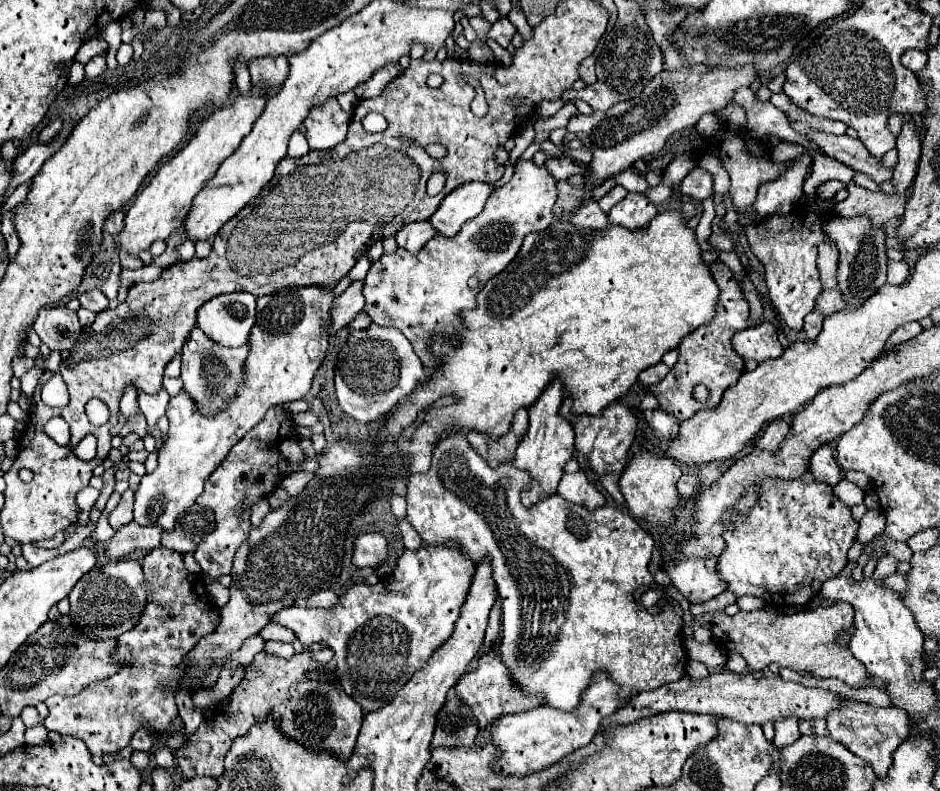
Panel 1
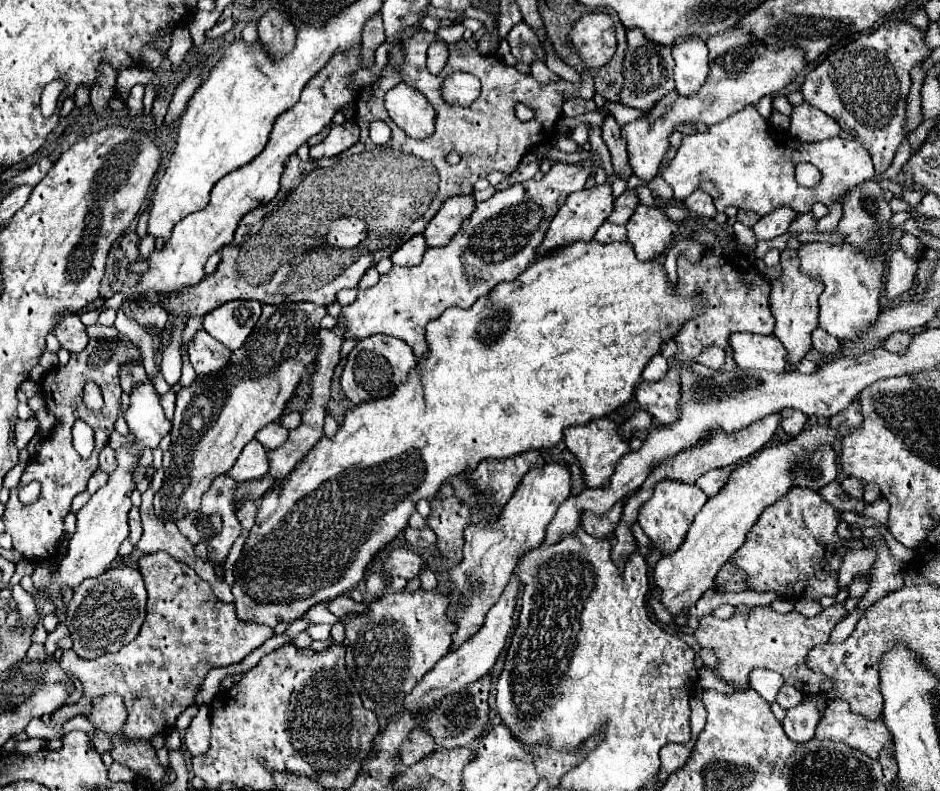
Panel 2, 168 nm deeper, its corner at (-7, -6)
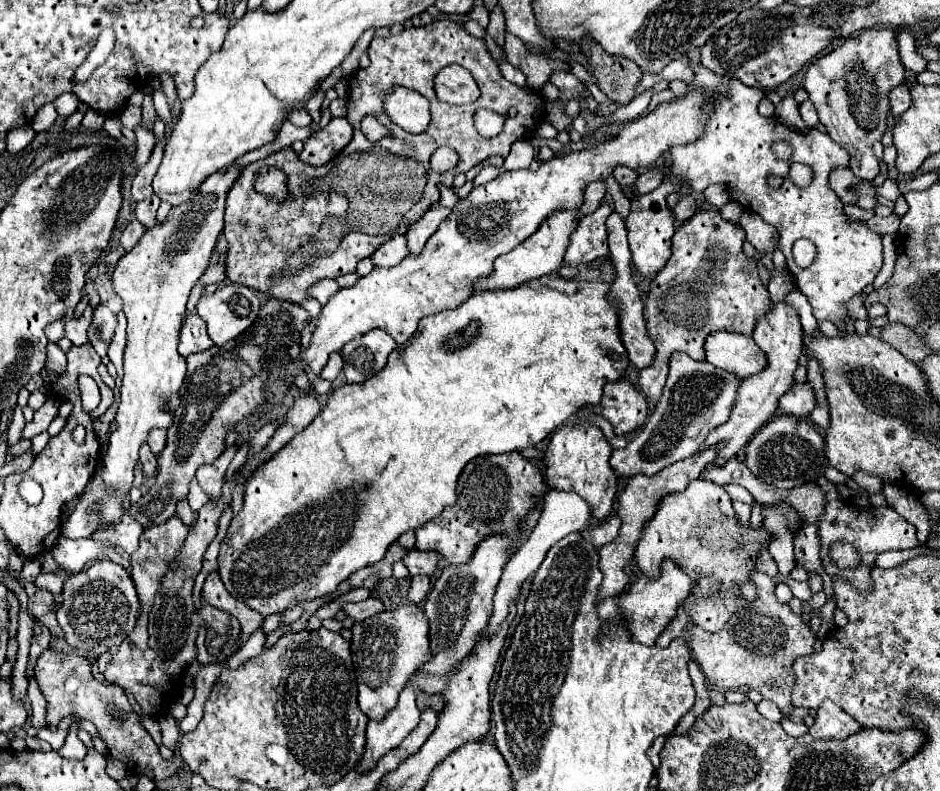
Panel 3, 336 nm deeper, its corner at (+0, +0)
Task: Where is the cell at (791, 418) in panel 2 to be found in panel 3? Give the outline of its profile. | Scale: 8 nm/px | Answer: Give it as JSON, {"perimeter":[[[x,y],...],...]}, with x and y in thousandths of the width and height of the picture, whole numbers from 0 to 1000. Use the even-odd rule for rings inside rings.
{"perimeter":[[[845,485],[828,508],[828,516],[832,523],[838,526],[857,526],[866,518],[868,506],[866,496],[860,491],[860,485]]]}

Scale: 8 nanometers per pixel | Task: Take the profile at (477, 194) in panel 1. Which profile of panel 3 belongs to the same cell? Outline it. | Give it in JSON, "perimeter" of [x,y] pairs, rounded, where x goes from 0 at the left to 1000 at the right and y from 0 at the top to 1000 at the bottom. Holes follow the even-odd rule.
{"perimeter":[[[462,258],[443,283],[438,283],[438,288],[432,293],[432,303],[434,303],[434,314],[438,321],[447,321],[453,303],[466,291],[468,281],[472,281],[477,276],[481,265],[470,260],[470,258]]]}

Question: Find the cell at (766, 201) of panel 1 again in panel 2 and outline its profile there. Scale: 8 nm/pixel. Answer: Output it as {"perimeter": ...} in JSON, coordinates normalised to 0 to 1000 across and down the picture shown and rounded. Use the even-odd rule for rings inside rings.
{"perimeter":[[[829,263],[824,265],[822,271],[816,271],[812,273],[803,286],[801,286],[801,293],[803,293],[803,301],[810,306],[810,303],[822,303],[831,296],[835,296],[841,286],[841,281],[848,276],[848,271],[841,265],[841,263]]]}

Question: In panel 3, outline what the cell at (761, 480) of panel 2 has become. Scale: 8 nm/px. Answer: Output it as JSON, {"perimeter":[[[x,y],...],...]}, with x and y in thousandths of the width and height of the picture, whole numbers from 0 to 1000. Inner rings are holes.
{"perimeter":[[[709,705],[702,716],[702,728],[691,731],[691,728],[679,728],[679,733],[672,736],[672,741],[660,753],[660,766],[664,774],[664,781],[668,784],[668,796],[672,799],[672,807],[677,807],[683,814],[696,814],[698,807],[704,802],[709,789],[717,781],[719,769],[723,766],[726,759],[732,756],[736,746],[736,728],[732,728],[717,708]]]}

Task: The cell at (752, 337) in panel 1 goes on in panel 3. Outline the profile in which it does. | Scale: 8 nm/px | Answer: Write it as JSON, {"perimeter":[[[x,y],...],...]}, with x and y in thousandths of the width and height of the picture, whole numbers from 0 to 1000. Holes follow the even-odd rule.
{"perimeter":[[[766,417],[753,425],[749,440],[751,440],[751,455],[755,460],[781,470],[787,478],[806,473],[817,460],[815,448],[804,437],[800,425]]]}

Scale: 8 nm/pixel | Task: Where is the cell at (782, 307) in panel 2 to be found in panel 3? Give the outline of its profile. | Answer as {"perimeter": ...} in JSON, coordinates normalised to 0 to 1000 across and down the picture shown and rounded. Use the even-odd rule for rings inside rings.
{"perimeter":[[[838,382],[821,384],[815,392],[815,397],[804,407],[800,427],[815,445],[817,463],[809,473],[798,475],[789,483],[789,488],[785,491],[785,503],[783,503],[777,531],[772,536],[768,536],[766,541],[762,541],[762,546],[757,546],[757,551],[753,551],[753,556],[749,559],[749,566],[760,564],[768,556],[772,559],[772,566],[760,582],[762,589],[768,589],[774,579],[783,576],[783,571],[802,551],[802,546],[806,546],[819,531],[819,526],[826,521],[828,503],[834,496],[838,496],[838,491],[845,483],[845,468],[847,468],[849,453],[853,448],[853,425],[855,425],[855,417],[851,410],[851,399],[849,399],[847,389],[840,387]]]}

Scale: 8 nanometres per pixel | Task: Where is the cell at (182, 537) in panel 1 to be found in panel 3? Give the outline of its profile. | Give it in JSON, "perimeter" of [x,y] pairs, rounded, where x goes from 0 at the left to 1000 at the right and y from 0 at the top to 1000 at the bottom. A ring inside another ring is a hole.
{"perimeter":[[[194,632],[194,635],[189,637],[189,642],[187,642],[187,652],[189,652],[198,665],[204,665],[204,662],[209,660],[209,655],[211,655],[211,650],[202,645],[202,640],[200,640],[198,632]]]}

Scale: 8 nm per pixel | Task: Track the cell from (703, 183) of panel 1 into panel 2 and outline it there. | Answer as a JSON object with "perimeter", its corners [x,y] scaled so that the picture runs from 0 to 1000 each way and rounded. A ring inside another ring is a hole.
{"perimeter":[[[737,243],[731,253],[729,253],[729,263],[733,265],[735,273],[748,273],[748,276],[759,276],[761,271],[761,260],[759,260],[759,250],[752,243]]]}

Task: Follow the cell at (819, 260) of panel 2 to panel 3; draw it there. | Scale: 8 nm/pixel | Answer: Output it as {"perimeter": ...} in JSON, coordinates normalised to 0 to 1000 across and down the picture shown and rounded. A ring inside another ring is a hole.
{"perimeter":[[[734,63],[730,68],[730,76],[732,76],[734,86],[738,88],[738,101],[732,104],[732,111],[734,114],[745,114],[747,119],[755,119],[760,126],[755,129],[753,152],[749,157],[747,172],[743,172],[738,180],[732,180],[728,185],[715,185],[713,187],[713,197],[711,197],[713,223],[719,225],[721,230],[730,233],[738,243],[749,243],[757,233],[768,233],[768,235],[774,238],[779,253],[789,258],[794,265],[809,271],[813,281],[823,283],[823,286],[828,283],[826,288],[830,293],[830,314],[836,324],[836,336],[843,344],[843,349],[847,351],[849,367],[860,377],[860,382],[866,392],[866,399],[870,405],[887,407],[894,415],[898,415],[902,405],[909,407],[911,402],[904,397],[900,384],[909,374],[915,374],[919,369],[919,364],[930,357],[934,341],[938,339],[938,298],[928,293],[919,283],[902,283],[900,271],[896,265],[898,258],[894,258],[894,250],[885,243],[885,238],[881,233],[881,223],[883,223],[885,215],[902,212],[902,207],[904,207],[902,190],[896,187],[894,182],[889,182],[881,169],[877,169],[868,162],[853,169],[853,167],[845,167],[838,159],[830,157],[826,149],[811,149],[806,144],[806,129],[813,121],[813,116],[809,111],[796,111],[796,109],[787,106],[787,101],[777,101],[777,99],[760,94],[757,88],[753,88],[745,81],[740,63]],[[828,177],[834,177],[843,185],[843,202],[828,202],[826,200],[821,185]],[[843,205],[855,205],[855,207],[866,212],[866,225],[864,225],[864,233],[860,238],[849,238],[838,228],[838,212],[840,212]],[[817,223],[834,225],[832,235],[830,238],[819,238]],[[849,301],[860,301],[868,308],[868,329],[860,339],[847,336],[847,331],[843,326],[843,308]]]}

